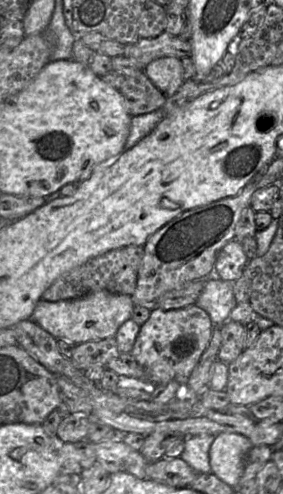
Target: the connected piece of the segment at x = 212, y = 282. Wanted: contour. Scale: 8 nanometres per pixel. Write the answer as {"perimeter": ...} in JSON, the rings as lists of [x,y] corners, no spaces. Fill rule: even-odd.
{"perimeter":[[[215,276],[207,278],[194,304],[207,312],[214,326],[221,326],[229,320],[229,315],[236,304],[233,283]]]}

